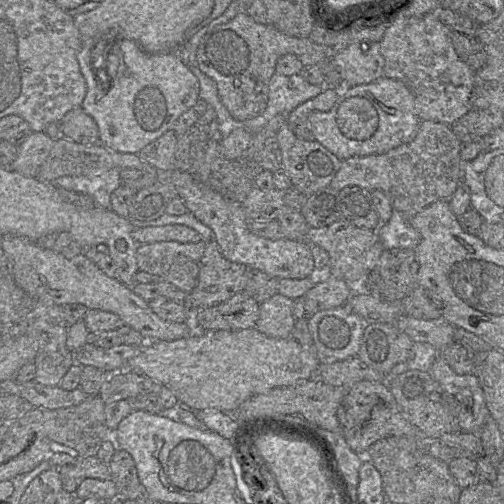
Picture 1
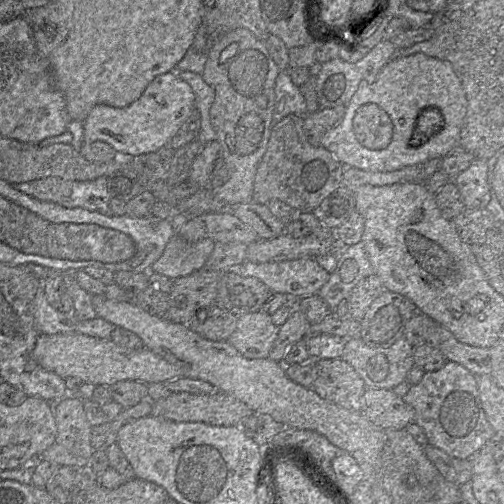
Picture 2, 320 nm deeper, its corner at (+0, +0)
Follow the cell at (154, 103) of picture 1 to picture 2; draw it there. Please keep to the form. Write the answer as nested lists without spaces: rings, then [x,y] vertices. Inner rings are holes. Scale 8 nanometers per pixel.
[[[169,71],[156,76],[143,94],[123,108],[96,105],[83,121],[85,142],[103,141],[112,146],[123,159],[155,152],[170,146],[171,138],[195,108],[195,95],[191,86]]]

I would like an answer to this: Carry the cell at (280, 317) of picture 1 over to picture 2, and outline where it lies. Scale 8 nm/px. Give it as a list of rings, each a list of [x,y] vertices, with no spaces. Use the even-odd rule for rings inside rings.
[[[263,310],[238,317],[228,342],[248,359],[268,358],[278,334],[272,317]]]

